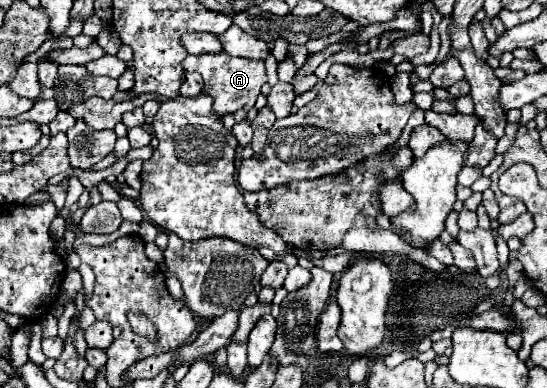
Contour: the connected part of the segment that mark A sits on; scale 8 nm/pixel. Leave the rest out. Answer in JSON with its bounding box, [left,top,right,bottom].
[184,52,266,116]

